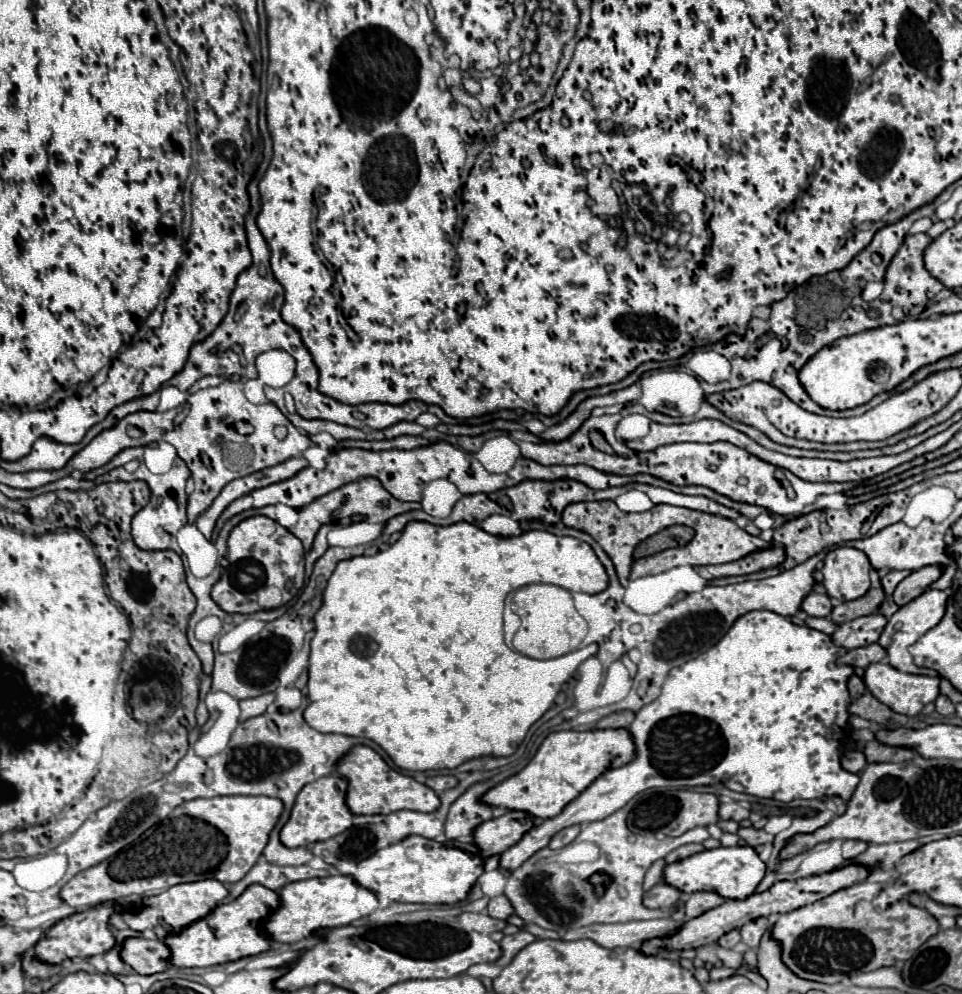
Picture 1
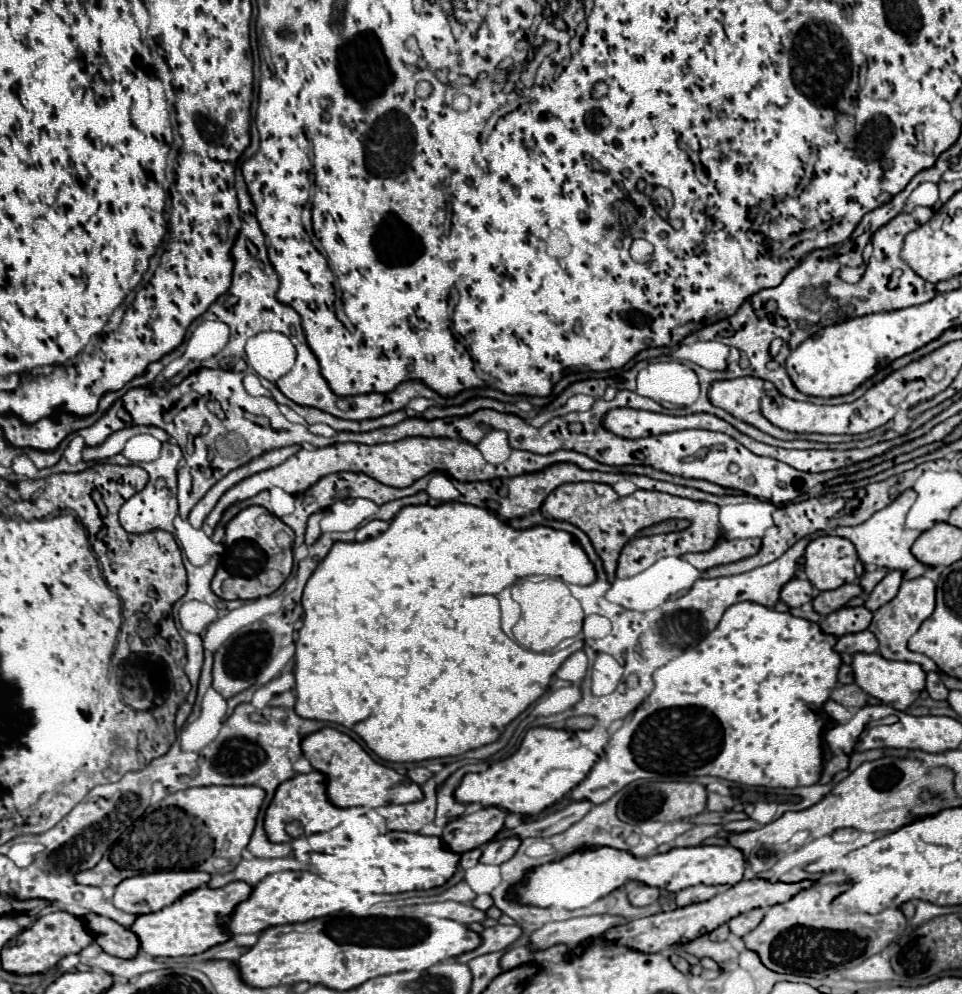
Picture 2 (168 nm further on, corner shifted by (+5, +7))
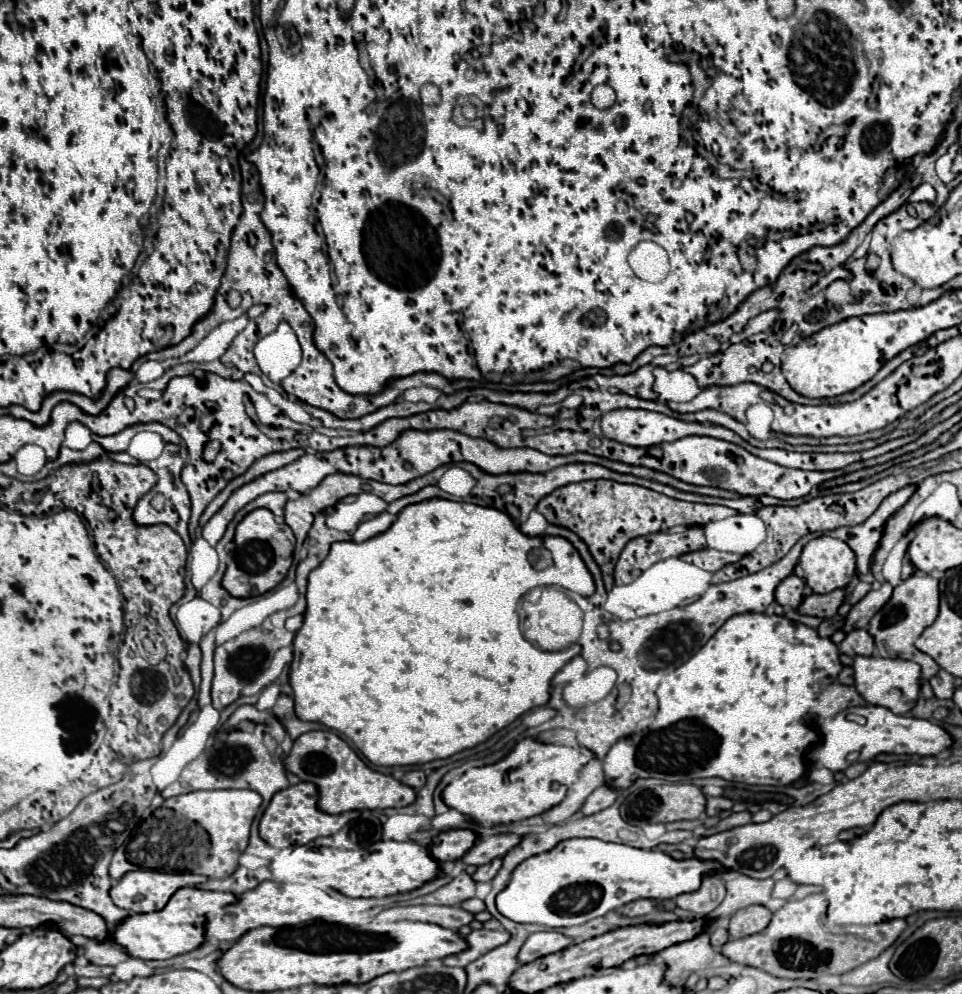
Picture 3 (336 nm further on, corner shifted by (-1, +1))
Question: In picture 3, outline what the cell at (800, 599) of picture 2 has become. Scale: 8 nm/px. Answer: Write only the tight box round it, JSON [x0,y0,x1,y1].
[774,574,804,608]

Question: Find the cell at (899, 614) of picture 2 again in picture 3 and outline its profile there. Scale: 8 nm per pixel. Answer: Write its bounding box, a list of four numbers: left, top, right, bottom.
[868,574,940,678]

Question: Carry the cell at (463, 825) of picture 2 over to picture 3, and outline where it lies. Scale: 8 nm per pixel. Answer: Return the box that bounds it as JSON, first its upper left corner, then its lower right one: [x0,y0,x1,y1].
[428,830,476,862]

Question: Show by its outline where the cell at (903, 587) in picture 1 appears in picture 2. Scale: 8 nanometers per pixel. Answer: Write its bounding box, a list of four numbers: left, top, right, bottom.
[866,570,904,612]

